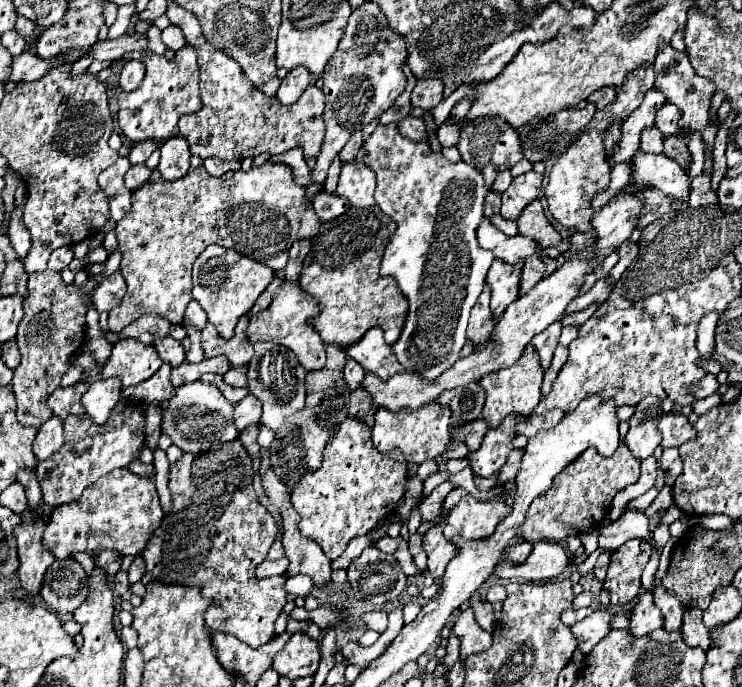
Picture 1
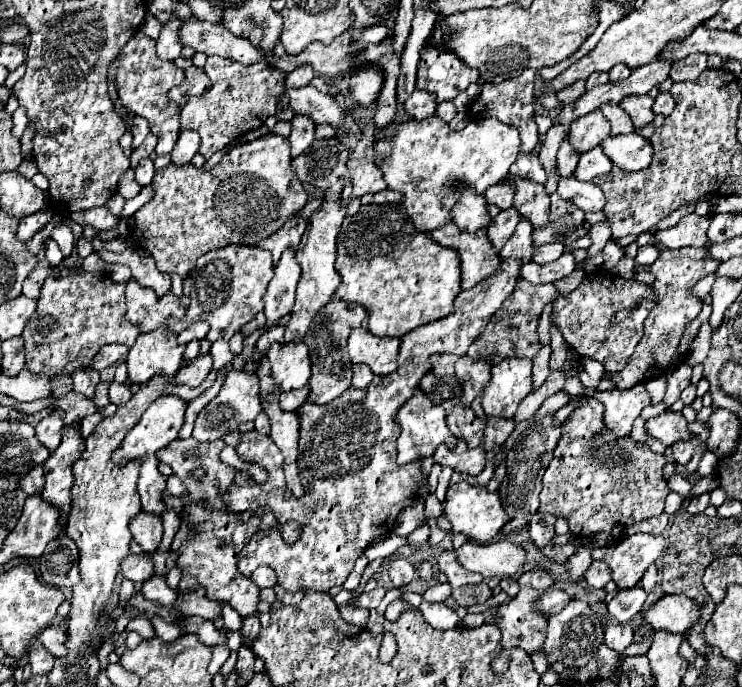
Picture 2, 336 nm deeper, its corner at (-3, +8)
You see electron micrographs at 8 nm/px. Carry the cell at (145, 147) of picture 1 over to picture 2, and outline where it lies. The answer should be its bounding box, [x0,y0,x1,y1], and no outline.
[117,30,183,156]

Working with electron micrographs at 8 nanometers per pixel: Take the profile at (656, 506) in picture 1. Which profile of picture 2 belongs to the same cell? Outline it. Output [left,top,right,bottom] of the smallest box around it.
[641,564,657,592]

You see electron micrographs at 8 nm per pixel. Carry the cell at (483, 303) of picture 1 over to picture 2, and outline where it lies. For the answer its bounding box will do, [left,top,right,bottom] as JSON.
[455,354,491,406]

